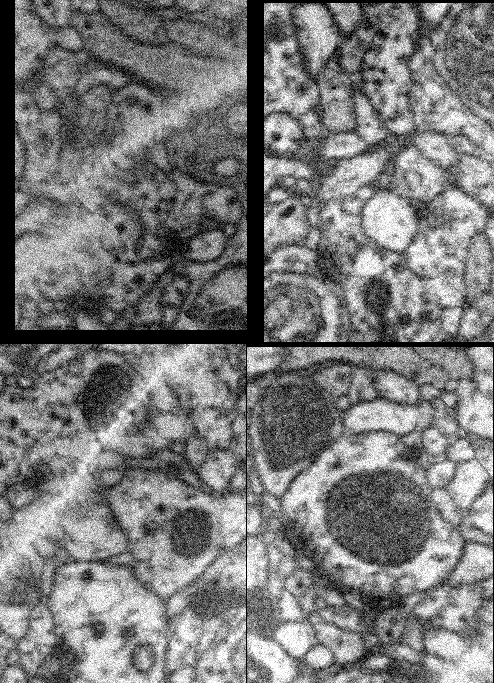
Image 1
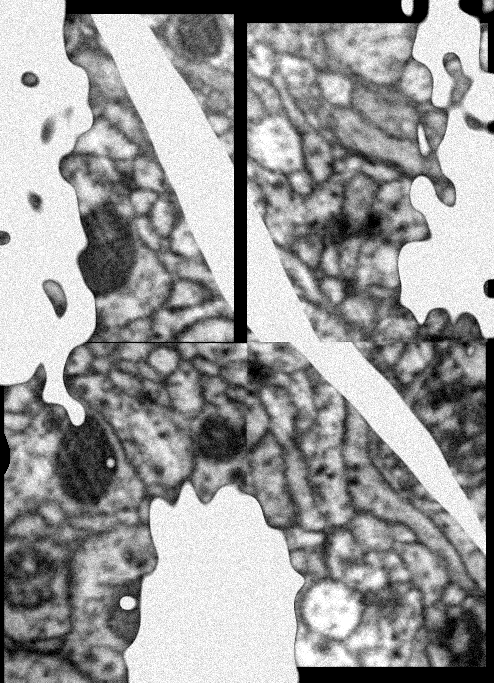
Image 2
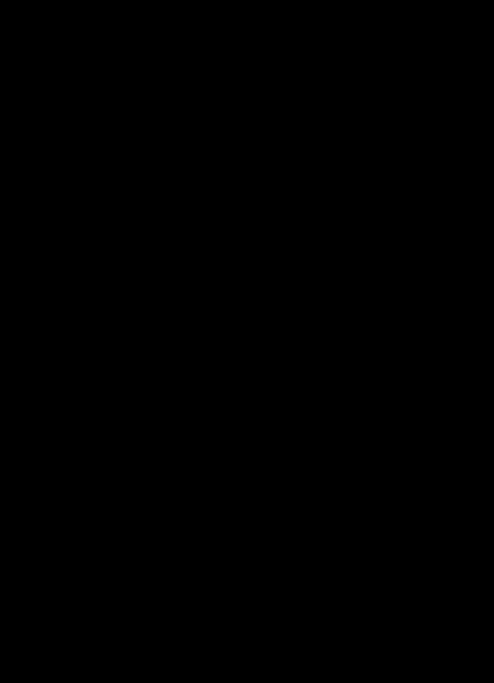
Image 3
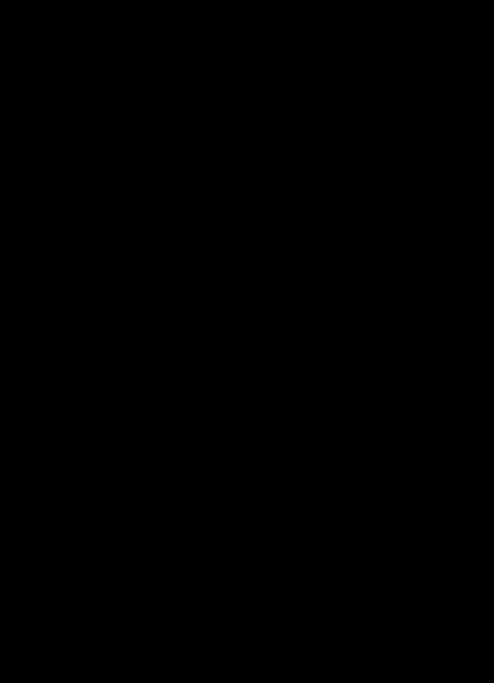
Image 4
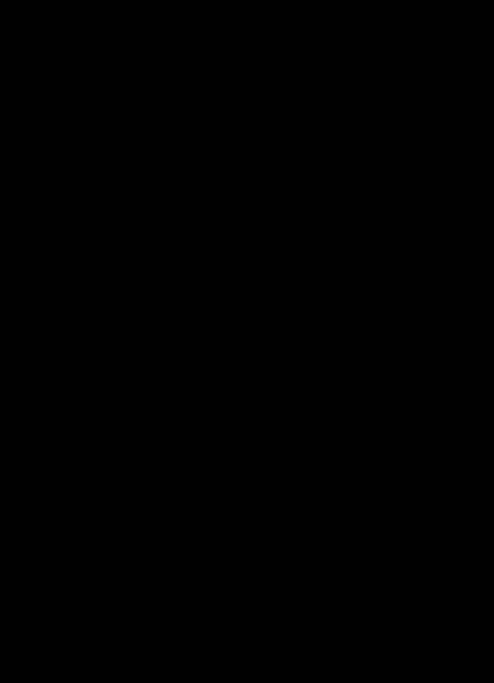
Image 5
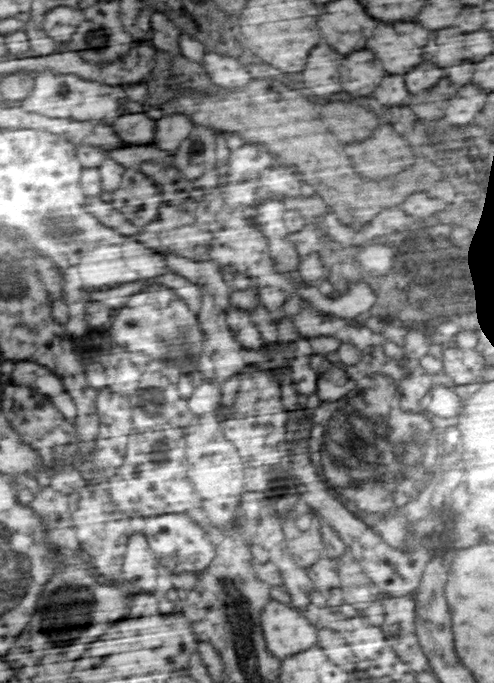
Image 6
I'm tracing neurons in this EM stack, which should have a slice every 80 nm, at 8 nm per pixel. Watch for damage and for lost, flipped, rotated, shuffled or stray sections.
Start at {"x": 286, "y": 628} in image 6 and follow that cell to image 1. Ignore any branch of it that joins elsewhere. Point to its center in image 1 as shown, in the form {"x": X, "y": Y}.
{"x": 389, "y": 221}

